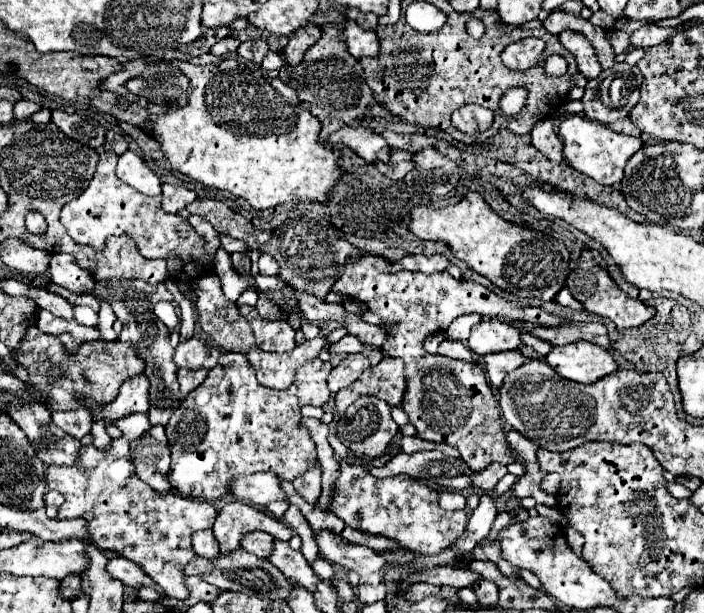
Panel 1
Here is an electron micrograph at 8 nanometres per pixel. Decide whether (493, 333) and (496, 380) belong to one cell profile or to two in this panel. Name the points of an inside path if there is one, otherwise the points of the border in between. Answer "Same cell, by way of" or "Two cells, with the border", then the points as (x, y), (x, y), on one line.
Two cells, with the border (479, 358), (481, 356), (489, 355), (490, 353), (501, 353), (502, 351), (520, 349)

